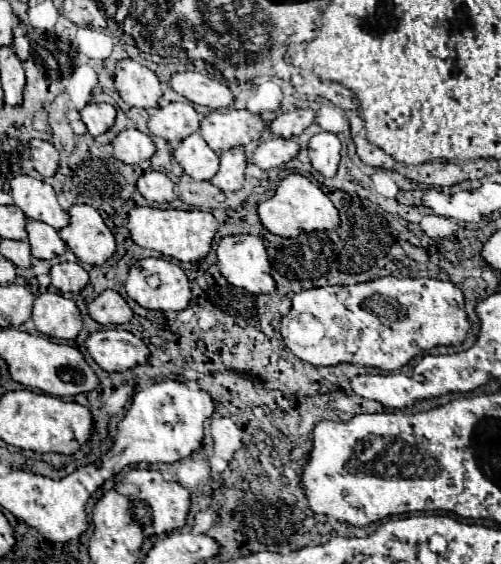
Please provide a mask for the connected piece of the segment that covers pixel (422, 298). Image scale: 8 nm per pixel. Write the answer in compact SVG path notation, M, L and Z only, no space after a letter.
M381 277L357 285L319 287L295 293L291 303L291 311L281 319L281 337L291 353L311 365L357 363L383 371L395 371L425 349L435 345L459 345L469 331L461 289L451 281L439 279Z

